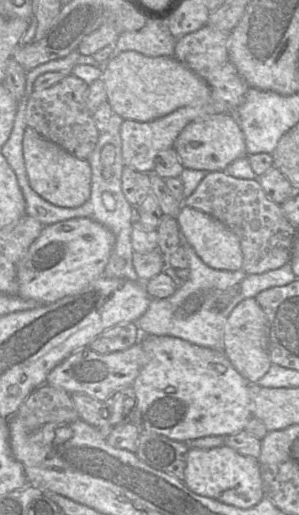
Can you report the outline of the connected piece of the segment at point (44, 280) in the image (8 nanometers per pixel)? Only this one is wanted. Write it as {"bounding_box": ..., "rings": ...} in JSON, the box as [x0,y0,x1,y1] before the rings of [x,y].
{"bounding_box":[17,217,115,304],"rings":[[[77,217],[45,226],[17,268],[19,295],[39,304],[52,304],[74,295],[103,275],[115,242],[104,225]]]}

